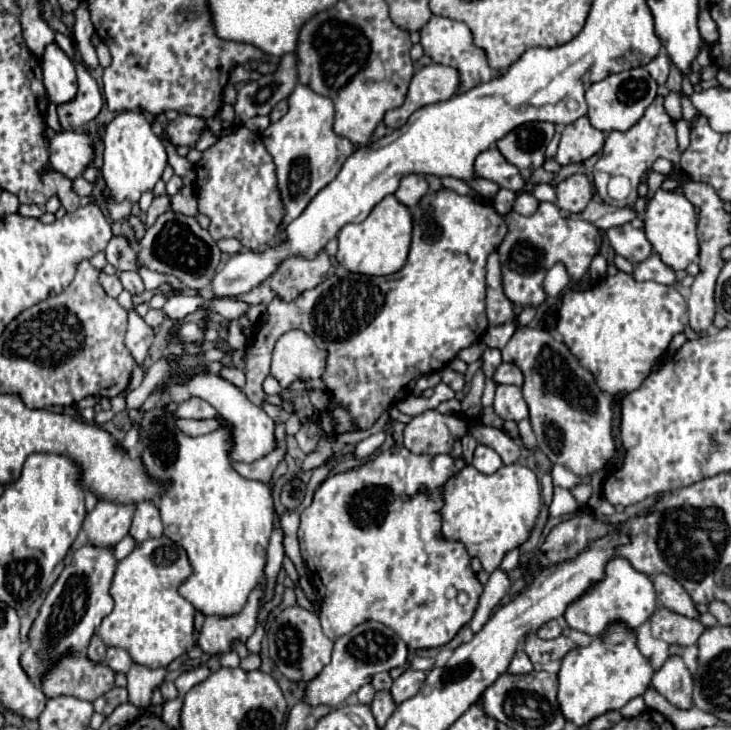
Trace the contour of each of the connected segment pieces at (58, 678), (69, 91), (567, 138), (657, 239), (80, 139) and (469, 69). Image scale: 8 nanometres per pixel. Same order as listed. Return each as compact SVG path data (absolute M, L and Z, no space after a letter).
M71 653L63 657L41 683L47 697L71 695L83 701L95 701L113 687L115 673L103 663L89 661L85 653Z
M55 41L45 47L41 57L41 69L43 69L43 83L45 83L47 97L53 103L59 105L75 97L77 79L75 79L73 61Z
M581 117L563 127L555 161L559 165L581 163L591 155L599 153L603 149L603 143L605 143L605 135L593 129L587 117Z
M659 189L649 201L643 221L645 221L645 233L649 243L653 245L655 253L659 253L663 263L669 265L671 269L675 271L685 269L699 255L695 207L681 193L669 193Z
M45 125L45 141L49 141L49 167L69 179L79 177L93 161L93 145L83 131L55 133Z
M431 17L425 23L425 29L421 29L421 45L425 49L425 55L431 57L433 63L443 63L443 65L457 69L459 73L457 93L465 93L465 89L473 89L473 85L491 81L493 77L501 75L501 71L489 67L485 51L473 45L473 33L463 21L453 21L447 17Z

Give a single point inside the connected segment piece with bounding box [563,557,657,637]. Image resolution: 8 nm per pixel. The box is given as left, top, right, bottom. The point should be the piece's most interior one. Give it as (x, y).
(624, 594)

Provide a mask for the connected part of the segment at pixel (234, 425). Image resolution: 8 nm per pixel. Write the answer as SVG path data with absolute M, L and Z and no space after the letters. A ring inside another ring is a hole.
M177 365L175 369L171 369L169 377L161 383L163 385L163 395L167 395L167 403L165 409L169 413L173 413L173 409L177 409L177 405L181 401L187 401L191 397L199 397L203 401L207 401L211 407L215 407L217 417L215 419L177 419L177 427L191 437L197 435L205 435L211 431L217 431L223 427L223 423L229 423L231 429L231 451L229 457L231 461L243 461L243 463L253 463L265 455L269 455L275 449L275 421L263 411L263 407L253 405L245 393L235 387L233 383L229 383L227 379L223 379L217 373L195 373L195 375L187 375L185 367Z

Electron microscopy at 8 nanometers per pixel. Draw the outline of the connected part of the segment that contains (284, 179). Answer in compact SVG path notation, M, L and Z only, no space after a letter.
M297 85L297 89L289 95L289 111L277 121L271 123L263 131L263 143L271 153L277 165L277 179L281 189L281 201L285 205L285 219L279 229L279 239L285 237L283 229L289 221L301 215L307 203L337 175L337 169L345 163L349 153L353 153L355 145L335 135L333 131L333 101L305 85Z

